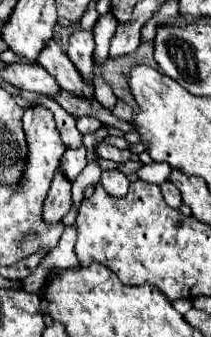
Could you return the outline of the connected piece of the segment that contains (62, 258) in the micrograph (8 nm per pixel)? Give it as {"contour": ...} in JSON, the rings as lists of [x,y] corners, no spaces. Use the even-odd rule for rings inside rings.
{"contour":[[[68,225],[68,227],[64,229],[64,235],[62,235],[60,243],[40,261],[40,265],[32,271],[32,275],[22,281],[22,283],[24,283],[24,291],[42,293],[42,289],[46,287],[46,283],[50,281],[50,277],[52,277],[56,271],[80,269],[78,257],[76,257],[76,253],[74,253],[76,237],[78,237],[76,225]]]}

